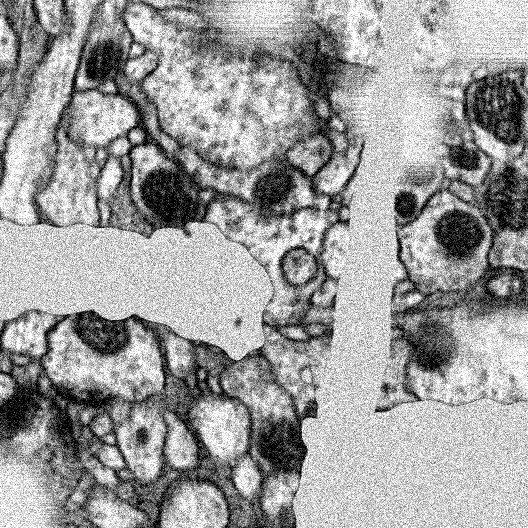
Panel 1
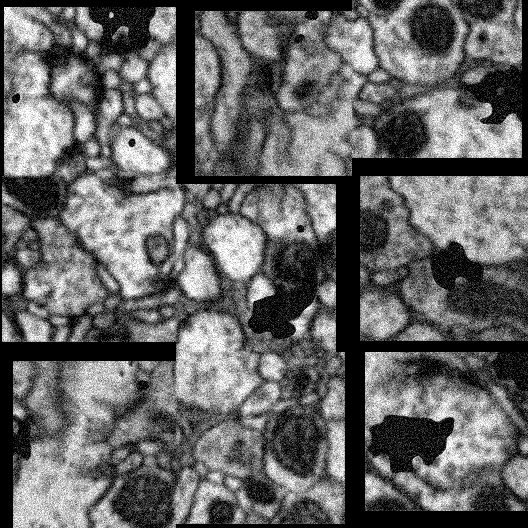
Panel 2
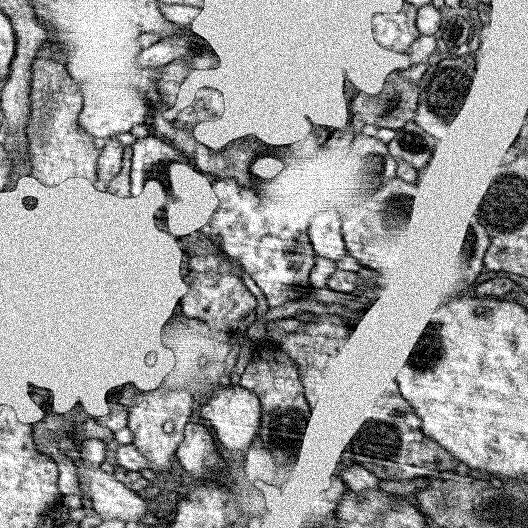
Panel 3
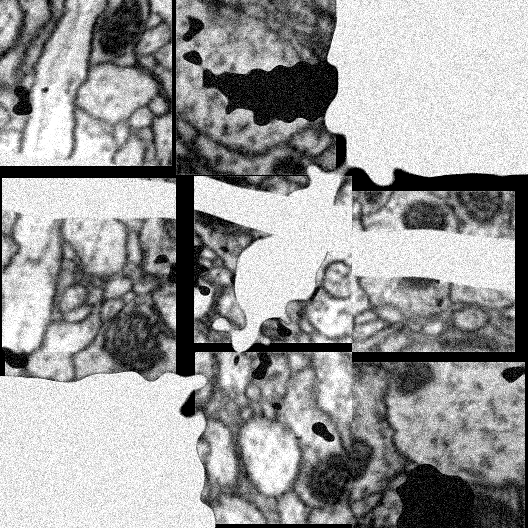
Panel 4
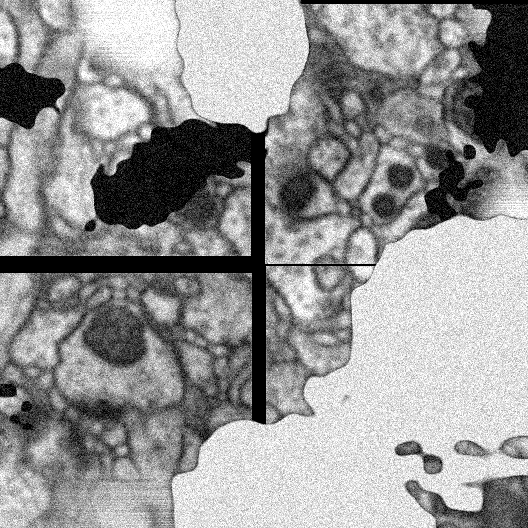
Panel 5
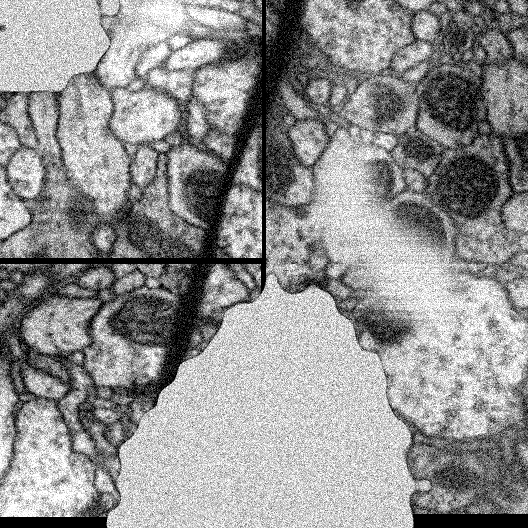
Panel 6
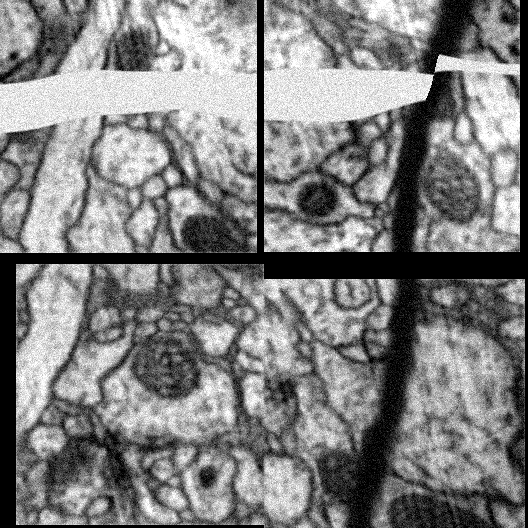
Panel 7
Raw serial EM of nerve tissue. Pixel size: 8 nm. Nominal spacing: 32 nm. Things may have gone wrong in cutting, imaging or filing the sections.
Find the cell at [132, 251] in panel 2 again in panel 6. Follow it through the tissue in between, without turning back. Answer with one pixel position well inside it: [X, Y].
[280, 248]

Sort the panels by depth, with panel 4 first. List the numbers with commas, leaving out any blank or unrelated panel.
4, 7, 1, 5, 2, 3, 6

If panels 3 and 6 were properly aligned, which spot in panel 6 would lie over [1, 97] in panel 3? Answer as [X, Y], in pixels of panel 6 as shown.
[29, 102]

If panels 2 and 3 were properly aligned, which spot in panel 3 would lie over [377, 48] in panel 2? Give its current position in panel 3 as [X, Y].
[347, 237]

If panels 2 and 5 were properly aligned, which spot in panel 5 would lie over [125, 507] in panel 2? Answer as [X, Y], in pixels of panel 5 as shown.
[95, 341]

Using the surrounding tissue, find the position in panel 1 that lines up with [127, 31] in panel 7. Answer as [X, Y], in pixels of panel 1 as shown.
[100, 38]

